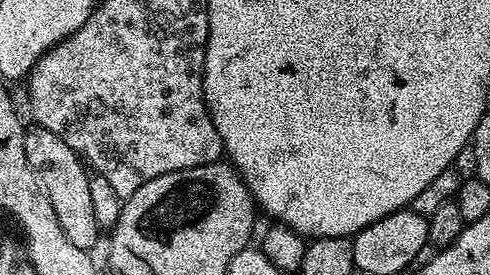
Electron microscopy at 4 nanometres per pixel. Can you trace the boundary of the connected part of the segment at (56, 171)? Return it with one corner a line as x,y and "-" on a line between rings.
49,126
26,127
23,150
27,154
31,170
37,175
41,188
55,210
55,218
59,218
59,226
63,226
63,234
67,234
67,238
71,238
75,246
93,250
97,244
99,229
95,222
95,209
91,206
90,175
78,152
67,146
60,132
53,131

